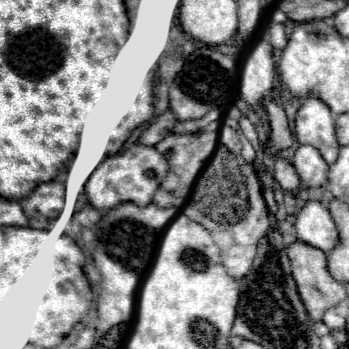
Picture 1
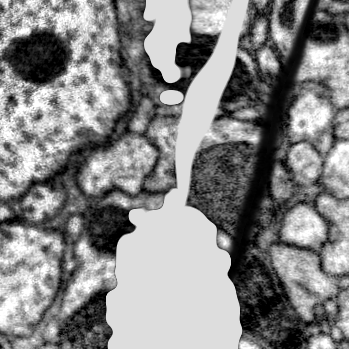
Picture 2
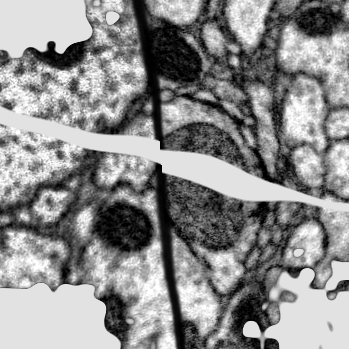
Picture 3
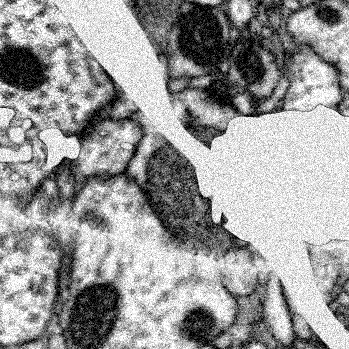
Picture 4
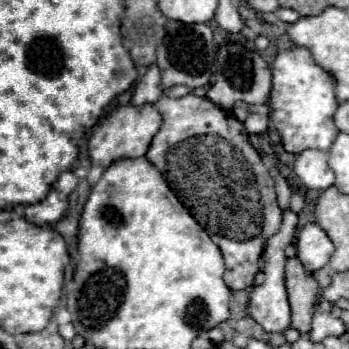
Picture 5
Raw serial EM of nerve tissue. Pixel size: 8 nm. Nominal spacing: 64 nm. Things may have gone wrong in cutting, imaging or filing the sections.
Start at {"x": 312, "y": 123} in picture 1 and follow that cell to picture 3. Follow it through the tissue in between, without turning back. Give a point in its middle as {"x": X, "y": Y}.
{"x": 304, "y": 108}

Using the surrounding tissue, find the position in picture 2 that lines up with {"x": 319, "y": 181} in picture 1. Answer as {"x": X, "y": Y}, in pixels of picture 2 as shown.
{"x": 311, "y": 177}

